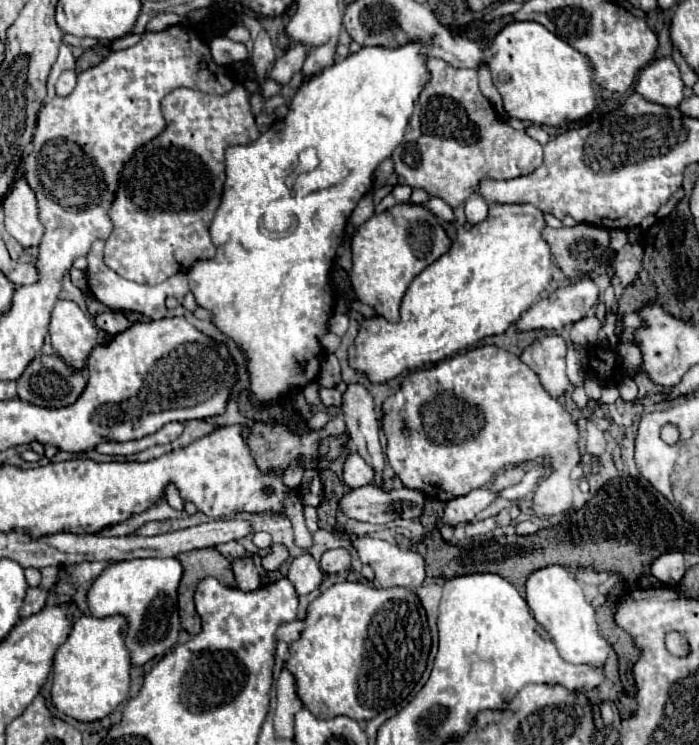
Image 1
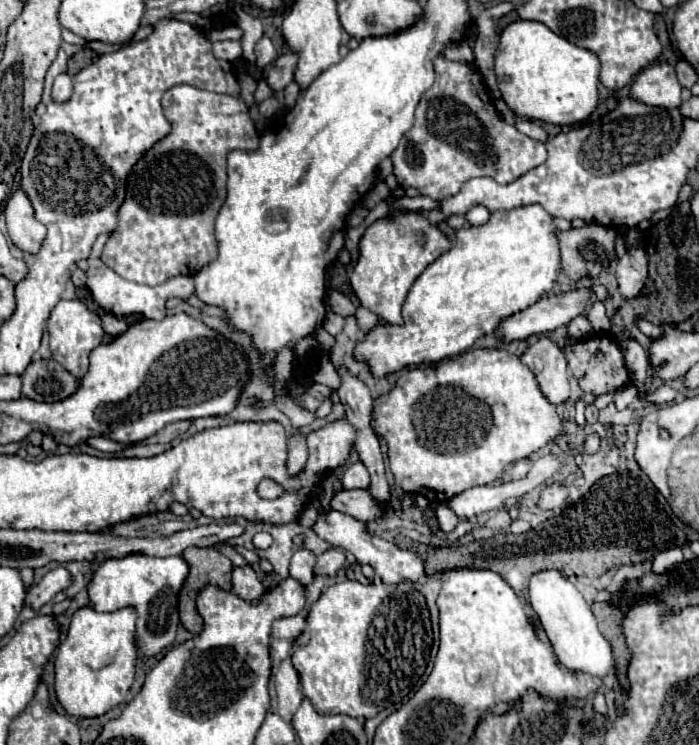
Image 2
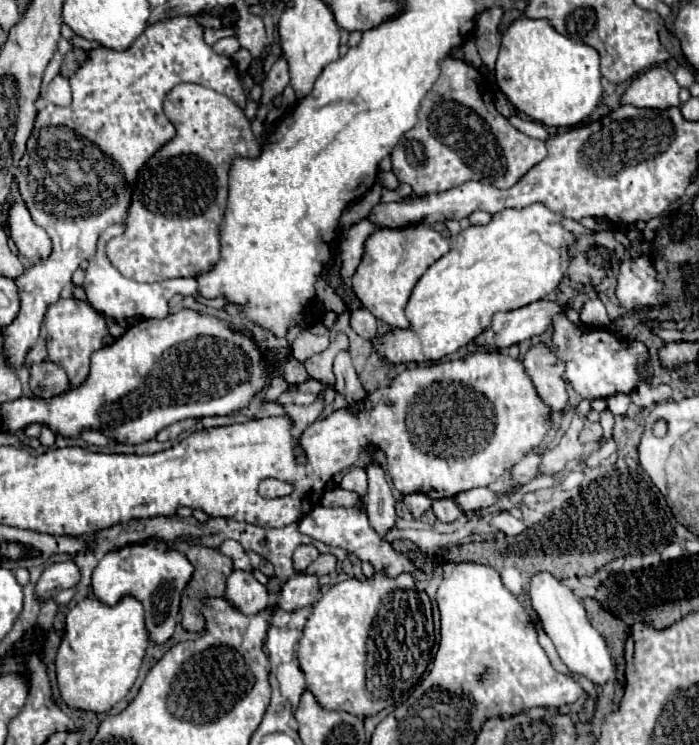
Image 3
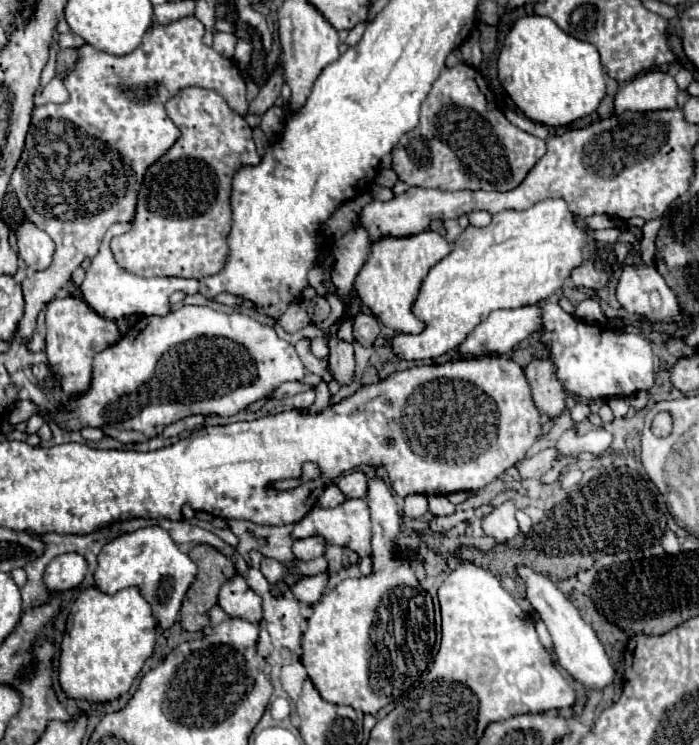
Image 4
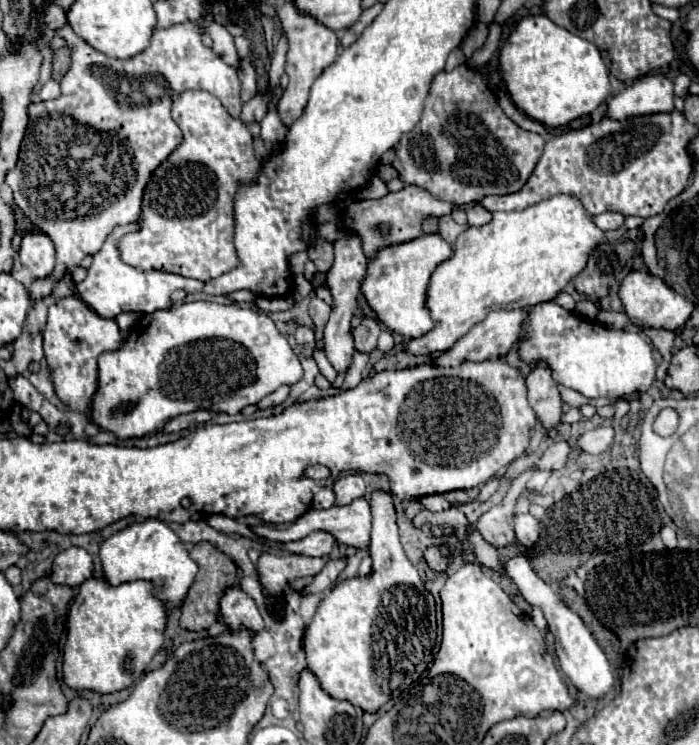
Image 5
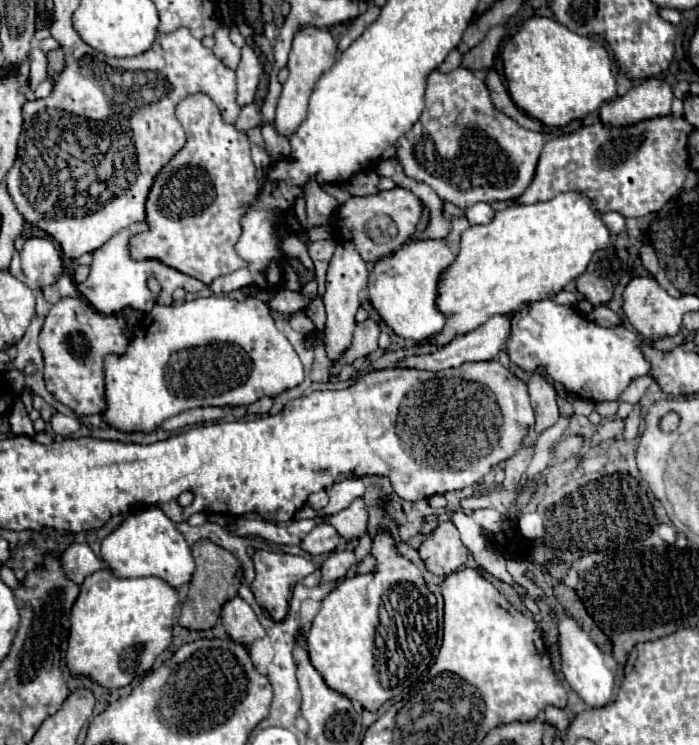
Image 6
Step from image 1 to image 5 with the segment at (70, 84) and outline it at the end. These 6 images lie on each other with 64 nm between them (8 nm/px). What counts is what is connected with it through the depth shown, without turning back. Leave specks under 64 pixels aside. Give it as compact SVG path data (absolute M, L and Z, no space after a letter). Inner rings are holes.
M48 80L40 90L38 90L40 100L52 100L60 96L60 84L56 80Z

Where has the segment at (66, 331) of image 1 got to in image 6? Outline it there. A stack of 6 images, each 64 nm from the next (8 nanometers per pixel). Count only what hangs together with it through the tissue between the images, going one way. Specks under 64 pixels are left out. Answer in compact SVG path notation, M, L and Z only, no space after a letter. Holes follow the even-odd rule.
M82 298L58 300L42 324L38 344L44 356L46 390L78 416L104 414L104 358L108 354L124 354L128 338L124 336L126 320L120 314L98 314Z

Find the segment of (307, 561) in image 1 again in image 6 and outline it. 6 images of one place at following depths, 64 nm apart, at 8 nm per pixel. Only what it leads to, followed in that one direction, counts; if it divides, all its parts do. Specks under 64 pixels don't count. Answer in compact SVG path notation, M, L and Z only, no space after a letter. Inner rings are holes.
M318 524L304 540L302 540L302 548L310 554L330 554L334 552L336 544L338 544L340 536L334 530L334 526L330 524Z

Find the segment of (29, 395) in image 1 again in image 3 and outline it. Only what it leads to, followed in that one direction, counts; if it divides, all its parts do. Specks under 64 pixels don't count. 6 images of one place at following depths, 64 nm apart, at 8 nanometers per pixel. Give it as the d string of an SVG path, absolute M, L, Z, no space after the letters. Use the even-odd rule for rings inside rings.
M44 360L30 366L30 388L38 398L50 400L68 390L68 376L58 364Z

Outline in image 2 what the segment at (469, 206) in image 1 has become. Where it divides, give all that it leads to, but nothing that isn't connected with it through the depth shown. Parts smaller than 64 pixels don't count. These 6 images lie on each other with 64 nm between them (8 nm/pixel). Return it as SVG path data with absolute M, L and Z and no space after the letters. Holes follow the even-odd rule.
M474 206L474 208L466 214L466 220L468 220L472 226L486 224L488 218L490 218L490 212L488 212L484 206Z

